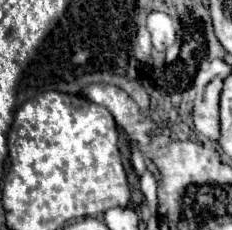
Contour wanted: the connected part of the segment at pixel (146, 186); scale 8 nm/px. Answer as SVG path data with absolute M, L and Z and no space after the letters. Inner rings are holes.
M145 170L143 176L141 176L141 190L143 190L143 194L145 194L147 202L149 202L151 214L157 214L157 194L155 194L157 182L155 182L155 178L153 178L153 174L149 170Z

